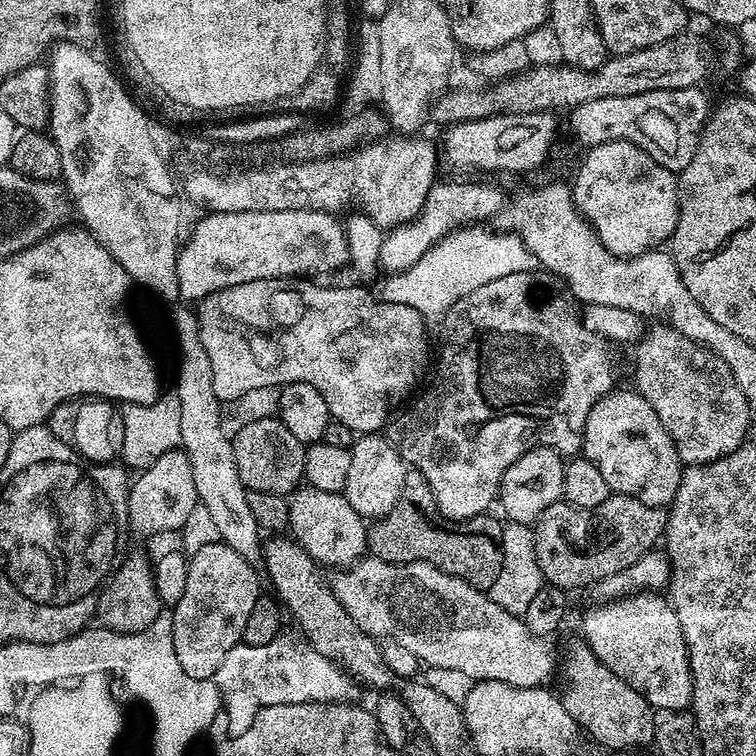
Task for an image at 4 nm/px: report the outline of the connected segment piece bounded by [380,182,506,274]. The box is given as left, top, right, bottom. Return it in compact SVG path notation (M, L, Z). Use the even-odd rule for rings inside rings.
M436 182L429 191L420 213L408 224L391 229L382 242L380 267L385 273L404 272L416 262L431 247L443 240L448 233L465 226L476 226L480 220L490 221L504 211L506 199L492 184L441 184Z

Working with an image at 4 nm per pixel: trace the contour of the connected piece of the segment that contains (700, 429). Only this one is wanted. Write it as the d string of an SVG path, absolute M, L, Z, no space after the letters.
M667 324L655 326L639 345L634 388L654 406L654 414L666 426L681 461L688 466L709 464L741 448L753 417L730 366L717 352L694 343Z

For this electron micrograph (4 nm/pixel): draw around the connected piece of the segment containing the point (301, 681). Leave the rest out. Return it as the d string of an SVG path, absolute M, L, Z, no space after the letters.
M281 634L274 638L274 642L266 642L266 646L250 646L243 642L234 645L230 660L233 676L228 684L236 689L223 693L222 708L225 713L235 708L249 708L255 713L266 706L346 704L361 699L361 689L353 677L334 662L322 658L322 654L311 648L307 640L296 636Z

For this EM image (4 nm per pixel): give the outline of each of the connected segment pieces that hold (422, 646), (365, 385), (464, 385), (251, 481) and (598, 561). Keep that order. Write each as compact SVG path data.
M368 554L337 572L340 573L330 580L331 590L360 629L373 638L406 646L429 669L444 668L448 674L459 674L472 682L497 680L515 688L545 687L552 671L557 671L558 652L556 656L551 639L530 633L519 615L502 610L487 591L446 574L425 560L395 564Z
M281 277L278 280L255 280L254 282L242 282L233 288L223 288L217 292L209 292L203 297L200 305L195 305L198 326L201 330L202 345L210 356L211 369L213 371L214 392L221 402L236 400L247 392L260 392L263 388L279 389L286 384L294 382L306 382L315 386L323 398L326 399L327 408L333 419L348 426L352 432L359 435L371 435L381 431L389 421L392 411L398 404L400 396L414 384L416 376L422 370L424 359L429 355L429 339L426 340L424 328L426 321L414 308L400 303L388 303L376 294L370 294L366 289L358 286L346 286L344 288L320 288L315 281L306 278Z
M532 272L509 274L504 278L495 279L494 282L487 282L486 286L479 287L478 290L454 303L442 321L444 330L439 338L444 341L444 351L435 385L428 391L427 396L424 396L424 400L420 400L420 404L416 404L416 408L412 408L408 416L404 416L404 420L393 419L387 425L386 439L396 447L409 469L424 475L434 494L436 505L440 507L441 516L449 521L472 520L475 516L482 515L497 499L506 470L531 448L552 448L565 458L575 457L582 448L580 439L584 435L587 419L590 418L590 410L594 410L594 406L607 392L617 387L616 372L612 369L611 358L608 357L609 345L606 340L586 330L581 324L577 305L567 295L547 296L544 293L543 282L535 280L534 277Z
M279 418L252 420L231 437L238 478L248 492L278 494L287 497L303 481L306 446L295 438Z
M609 494L602 506L593 508L575 508L567 502L552 504L534 525L538 566L549 585L565 590L584 588L587 584L589 587L595 585L597 580L605 580L607 576L613 576L634 566L634 562L641 560L646 553L653 551L661 543L664 529L667 527L668 512L664 508L651 508L646 506L646 502L638 502L638 498L629 496Z

